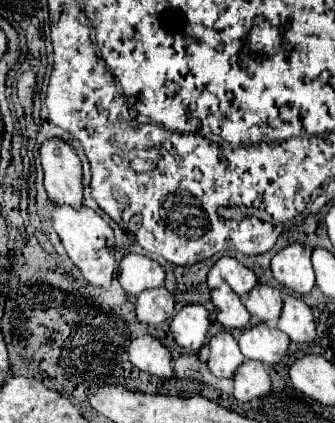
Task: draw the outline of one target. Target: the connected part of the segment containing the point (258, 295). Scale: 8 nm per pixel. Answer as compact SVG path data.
M257 284L245 300L245 308L249 310L251 316L255 316L261 322L267 322L271 326L277 324L279 314L283 310L283 298L281 290L267 286L267 284Z

